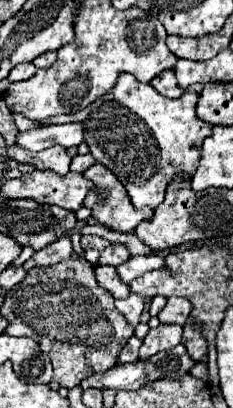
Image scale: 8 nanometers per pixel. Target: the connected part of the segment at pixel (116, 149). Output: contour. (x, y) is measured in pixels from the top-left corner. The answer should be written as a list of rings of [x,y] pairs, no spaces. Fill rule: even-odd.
[[[121,74],[117,86],[89,108],[69,116],[55,116],[51,122],[81,122],[93,158],[119,178],[133,206],[157,208],[173,178],[193,178],[201,158],[201,144],[211,134],[213,126],[197,118],[197,100],[199,94],[189,90],[177,100],[165,98],[151,84],[143,84],[131,74]]]

